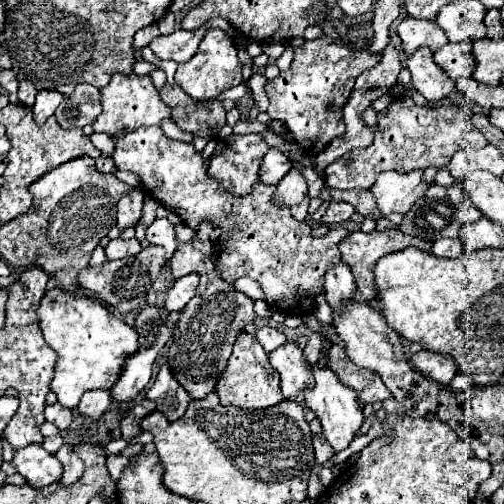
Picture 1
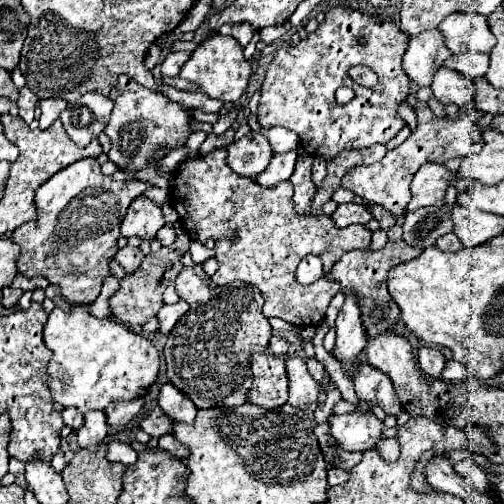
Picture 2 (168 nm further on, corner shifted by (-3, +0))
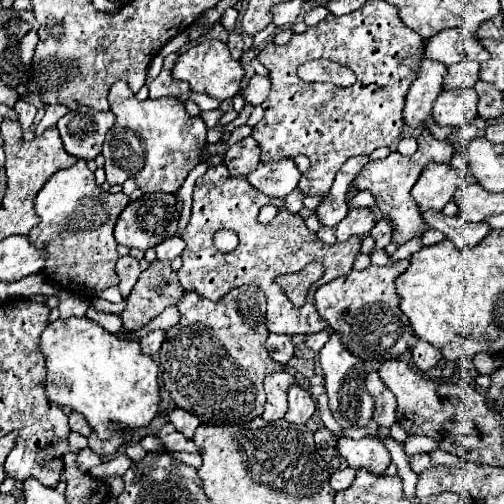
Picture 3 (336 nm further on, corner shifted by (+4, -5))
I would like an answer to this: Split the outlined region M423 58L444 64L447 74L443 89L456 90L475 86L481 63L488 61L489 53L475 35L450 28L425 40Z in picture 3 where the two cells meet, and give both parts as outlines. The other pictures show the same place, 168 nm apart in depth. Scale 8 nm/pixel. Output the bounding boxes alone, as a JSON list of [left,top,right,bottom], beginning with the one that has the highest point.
[[423,28,489,67],[443,60,481,90]]

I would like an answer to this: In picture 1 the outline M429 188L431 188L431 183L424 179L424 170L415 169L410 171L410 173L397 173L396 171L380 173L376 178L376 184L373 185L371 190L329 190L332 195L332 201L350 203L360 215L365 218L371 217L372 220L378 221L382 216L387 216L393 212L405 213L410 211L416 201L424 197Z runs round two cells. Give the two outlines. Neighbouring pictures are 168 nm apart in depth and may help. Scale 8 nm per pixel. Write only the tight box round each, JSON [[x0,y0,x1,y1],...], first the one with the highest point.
[[371,169,431,216],[329,190,382,221]]

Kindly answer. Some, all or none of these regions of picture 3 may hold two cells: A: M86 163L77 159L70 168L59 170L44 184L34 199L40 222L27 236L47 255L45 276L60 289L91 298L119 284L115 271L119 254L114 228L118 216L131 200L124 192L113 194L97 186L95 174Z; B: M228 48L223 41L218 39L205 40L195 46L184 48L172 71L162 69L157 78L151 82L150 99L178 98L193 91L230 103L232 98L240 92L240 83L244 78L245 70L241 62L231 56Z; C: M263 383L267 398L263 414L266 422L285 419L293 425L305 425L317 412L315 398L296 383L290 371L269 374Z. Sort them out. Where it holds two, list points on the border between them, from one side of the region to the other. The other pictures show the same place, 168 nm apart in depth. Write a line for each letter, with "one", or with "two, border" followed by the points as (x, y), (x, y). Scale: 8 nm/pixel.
A: one
B: two, border (171, 71), (170, 73), (176, 79), (185, 81), (191, 90)
C: two, border (295, 383), (287, 391), (286, 400), (288, 406), (284, 414), (285, 418)

